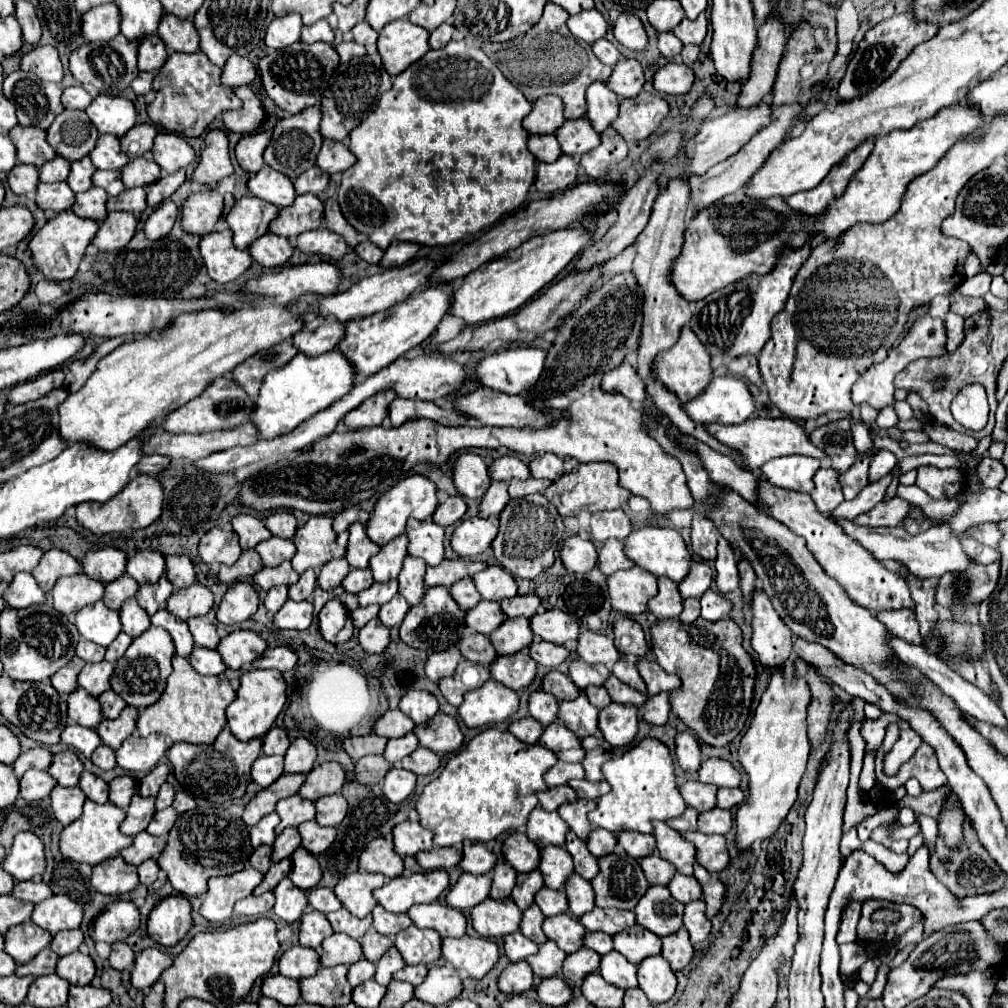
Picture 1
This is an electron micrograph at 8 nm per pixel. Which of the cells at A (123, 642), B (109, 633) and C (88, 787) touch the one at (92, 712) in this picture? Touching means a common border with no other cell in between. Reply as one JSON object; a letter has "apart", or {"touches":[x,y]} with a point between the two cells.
{"A":"apart","B":"apart","C":"apart"}

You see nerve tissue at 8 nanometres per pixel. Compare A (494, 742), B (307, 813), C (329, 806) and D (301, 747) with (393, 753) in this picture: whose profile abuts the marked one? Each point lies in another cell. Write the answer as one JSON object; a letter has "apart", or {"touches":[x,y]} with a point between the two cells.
{"A":"apart","B":"apart","C":"apart","D":"apart"}

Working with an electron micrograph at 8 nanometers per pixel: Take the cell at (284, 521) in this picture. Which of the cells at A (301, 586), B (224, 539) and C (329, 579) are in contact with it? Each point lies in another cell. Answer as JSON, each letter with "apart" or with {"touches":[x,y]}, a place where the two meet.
{"A":"apart","B":"apart","C":"apart"}

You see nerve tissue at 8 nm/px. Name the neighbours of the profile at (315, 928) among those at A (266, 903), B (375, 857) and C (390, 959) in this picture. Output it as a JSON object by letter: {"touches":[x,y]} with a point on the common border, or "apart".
{"A":"apart","B":"apart","C":"apart"}

